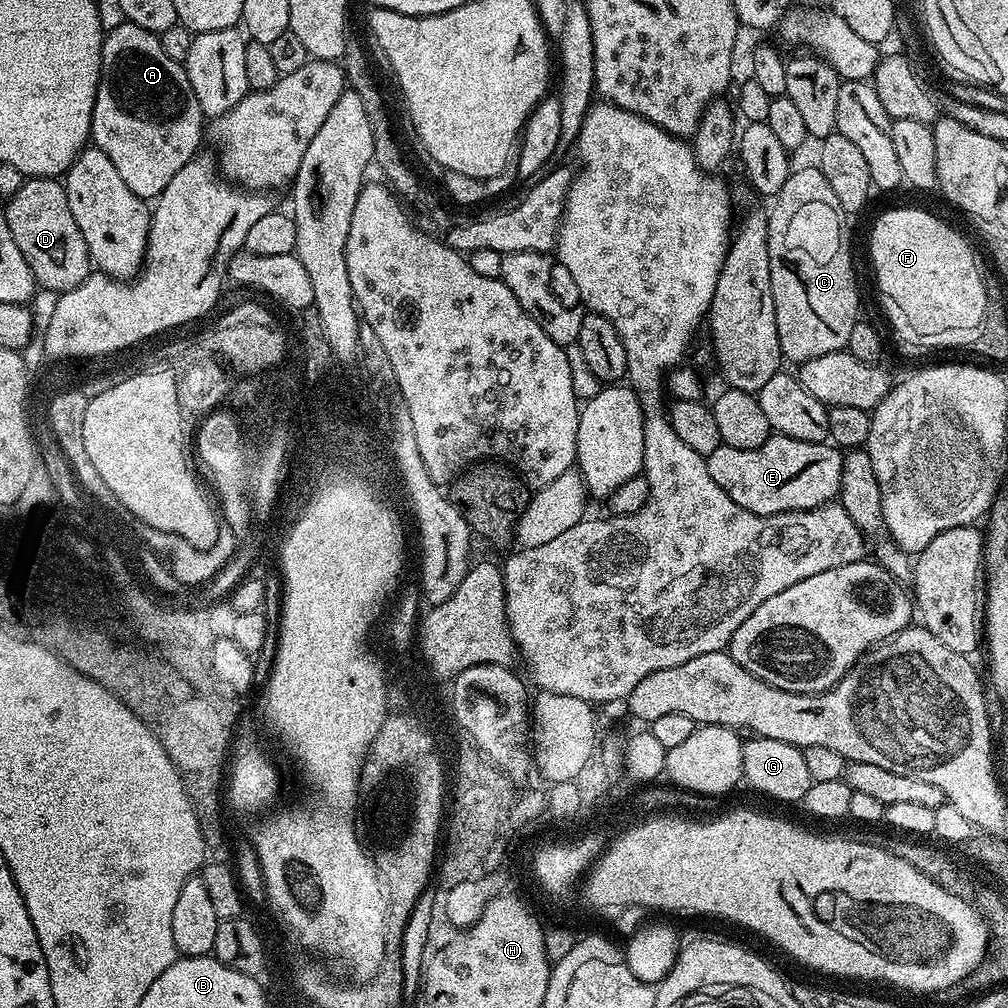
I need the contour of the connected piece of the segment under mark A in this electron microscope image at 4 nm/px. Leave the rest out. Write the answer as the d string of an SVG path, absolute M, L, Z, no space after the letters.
M127 22L107 29L104 45L102 46L102 54L100 55L100 85L94 102L90 140L95 147L102 150L102 154L106 154L106 158L110 158L110 162L114 162L114 170L118 170L118 175L121 176L122 182L126 182L126 186L130 186L130 190L134 190L134 194L142 197L144 201L151 201L159 196L162 190L166 190L166 182L170 182L170 178L174 178L174 174L178 174L178 170L182 170L182 166L186 166L192 160L192 157L201 151L200 135L203 132L205 135L206 117L200 108L198 98L194 98L194 90L190 86L188 71L186 71L183 64L174 62L174 58L169 58L166 50L162 50L162 42L159 35L150 30L142 30L142 26L134 26Z

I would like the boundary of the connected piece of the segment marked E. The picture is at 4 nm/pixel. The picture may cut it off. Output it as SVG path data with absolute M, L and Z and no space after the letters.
M772 434L765 444L754 450L738 450L734 446L721 444L720 448L714 450L714 454L710 454L706 459L710 478L714 478L714 482L718 482L718 486L722 486L722 490L726 490L726 494L730 494L730 498L738 502L738 506L742 506L742 510L750 510L759 516L783 512L805 512L823 504L833 503L840 494L844 452L831 442L823 444L798 442L798 438Z

